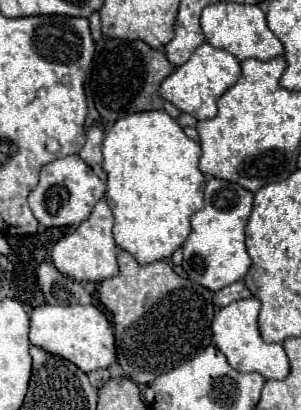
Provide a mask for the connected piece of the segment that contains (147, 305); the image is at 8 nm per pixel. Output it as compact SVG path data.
M120 252L118 266L120 266L118 276L106 278L100 282L98 298L114 316L118 362L128 378L132 378L136 384L154 382L160 374L174 370L182 362L192 360L200 350L212 344L214 302L212 302L212 292L208 288L198 286L192 280L180 278L164 260L152 262L152 264L138 264L132 254Z

